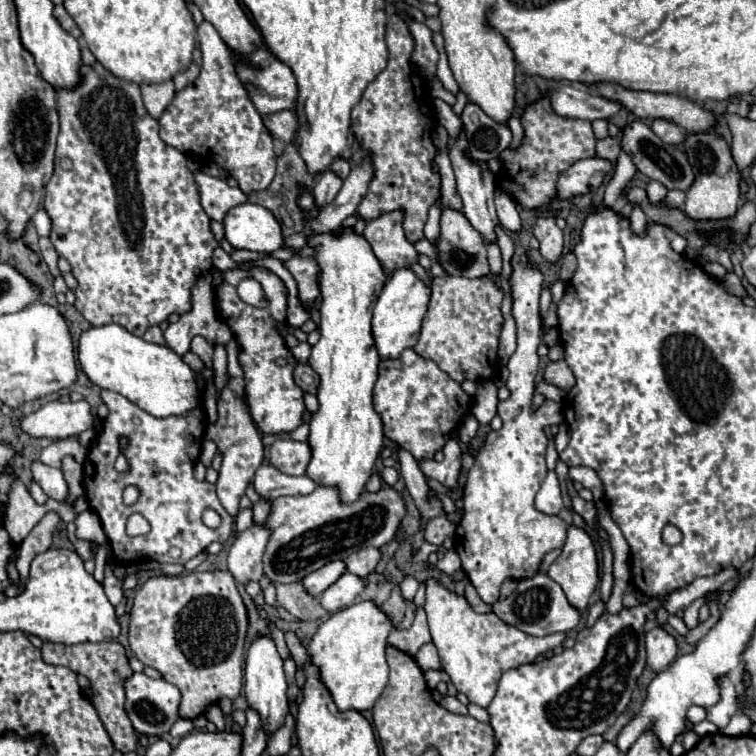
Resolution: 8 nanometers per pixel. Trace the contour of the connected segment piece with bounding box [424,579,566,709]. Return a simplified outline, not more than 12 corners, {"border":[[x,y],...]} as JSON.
{"border":[[426,583],[432,641],[450,683],[488,707],[508,669],[562,645]]}

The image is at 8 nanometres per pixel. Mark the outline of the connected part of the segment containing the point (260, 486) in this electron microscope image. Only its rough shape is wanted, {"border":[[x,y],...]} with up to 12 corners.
{"border":[[272,465],[256,471],[260,497],[308,495],[318,487],[306,475],[292,477]]}

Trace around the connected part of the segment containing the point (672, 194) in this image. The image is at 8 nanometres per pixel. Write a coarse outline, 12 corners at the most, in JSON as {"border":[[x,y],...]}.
{"border":[[668,191],[664,205],[682,209],[682,191]]}

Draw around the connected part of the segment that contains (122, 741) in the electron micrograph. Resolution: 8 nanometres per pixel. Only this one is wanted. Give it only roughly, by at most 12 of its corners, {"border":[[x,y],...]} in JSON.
{"border":[[44,643],[42,657],[90,679],[114,749],[136,751],[124,711],[124,647]]}

